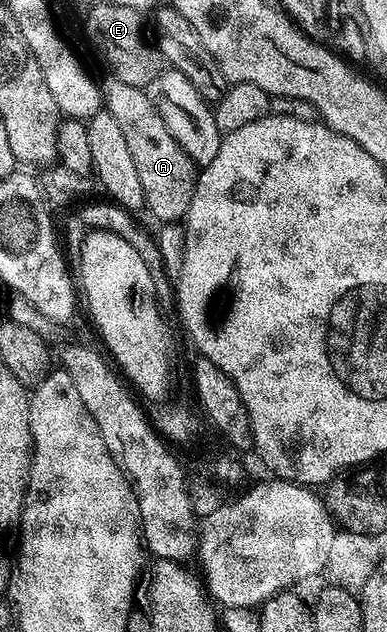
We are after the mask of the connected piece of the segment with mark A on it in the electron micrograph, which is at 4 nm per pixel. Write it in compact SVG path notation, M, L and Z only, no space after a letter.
M108 74L100 82L100 93L103 96L104 108L113 115L124 132L128 148L140 176L147 211L157 218L158 222L180 222L187 214L195 190L197 167L184 153L184 149L169 134L164 120L156 111L155 103L146 90L132 87L117 79L115 74Z

